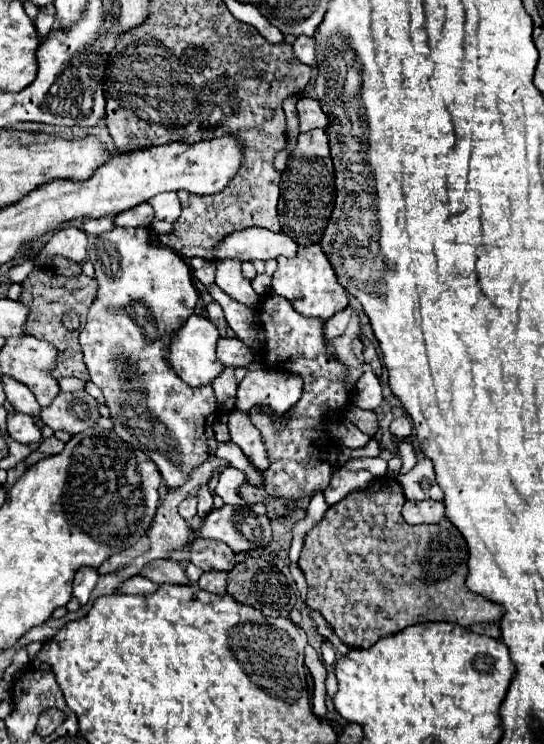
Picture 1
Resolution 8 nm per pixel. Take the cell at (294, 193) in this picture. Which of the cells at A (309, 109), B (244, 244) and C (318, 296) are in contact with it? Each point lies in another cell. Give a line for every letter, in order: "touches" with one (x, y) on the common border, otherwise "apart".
A: touches (313, 129)
B: touches (291, 238)
C: touches (309, 245)

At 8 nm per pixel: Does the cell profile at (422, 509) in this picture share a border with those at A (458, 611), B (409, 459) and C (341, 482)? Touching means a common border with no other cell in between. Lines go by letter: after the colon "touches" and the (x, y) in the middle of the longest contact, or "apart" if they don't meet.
A: touches (416, 524)
B: apart
C: apart

